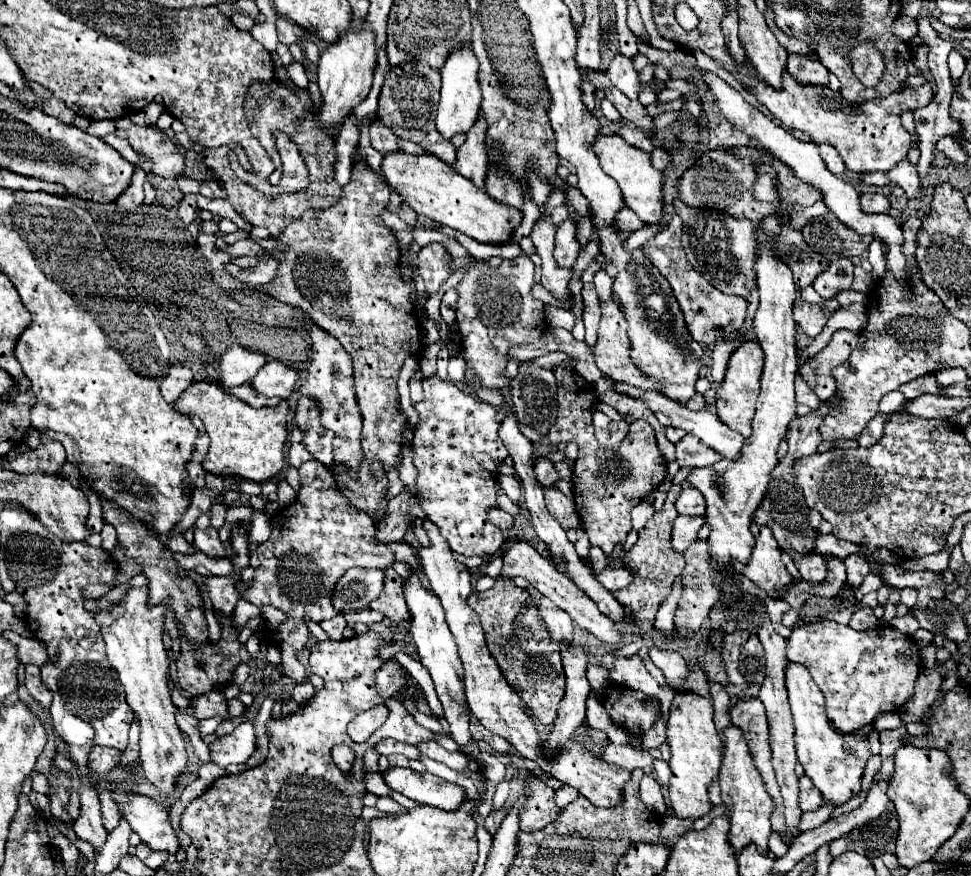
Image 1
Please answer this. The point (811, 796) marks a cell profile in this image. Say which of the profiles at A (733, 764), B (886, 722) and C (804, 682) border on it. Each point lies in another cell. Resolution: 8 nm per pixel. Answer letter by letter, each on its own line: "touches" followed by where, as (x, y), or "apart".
A: apart
B: apart
C: touches (815, 787)

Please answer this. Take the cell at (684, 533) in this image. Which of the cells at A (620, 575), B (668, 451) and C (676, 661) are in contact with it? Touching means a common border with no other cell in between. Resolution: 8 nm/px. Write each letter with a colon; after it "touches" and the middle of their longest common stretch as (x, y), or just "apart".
A: apart
B: apart
C: apart

